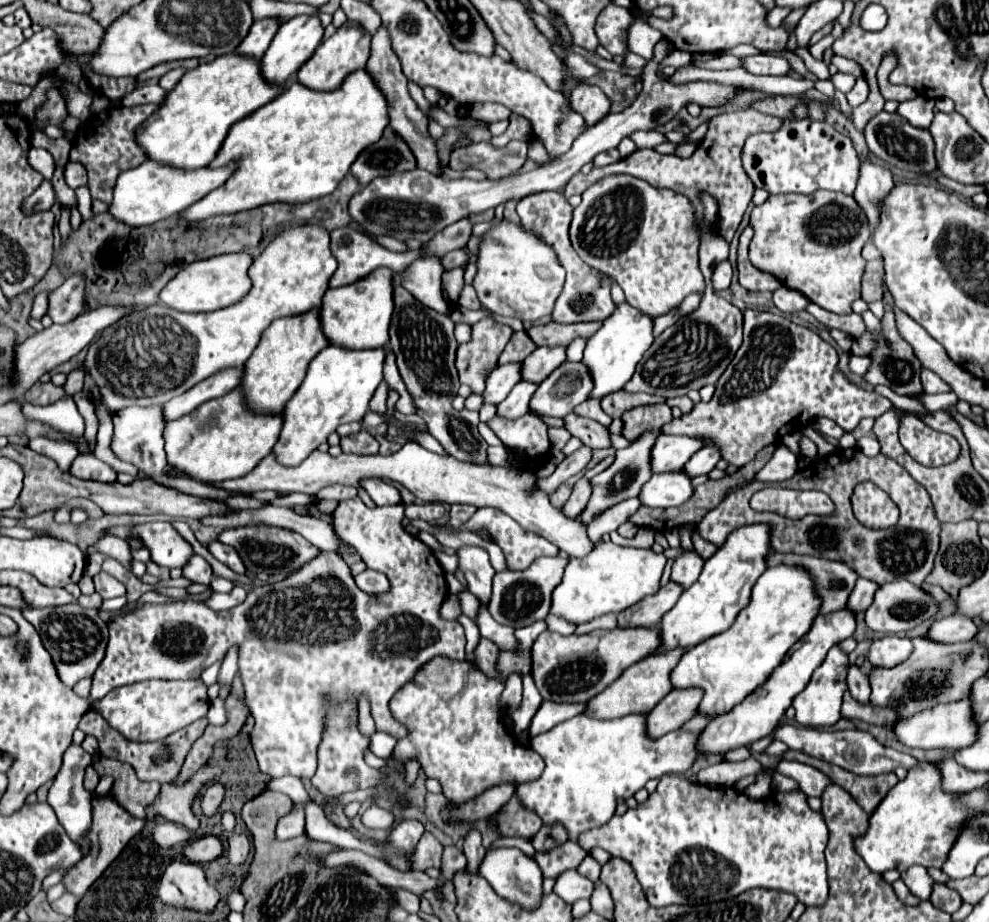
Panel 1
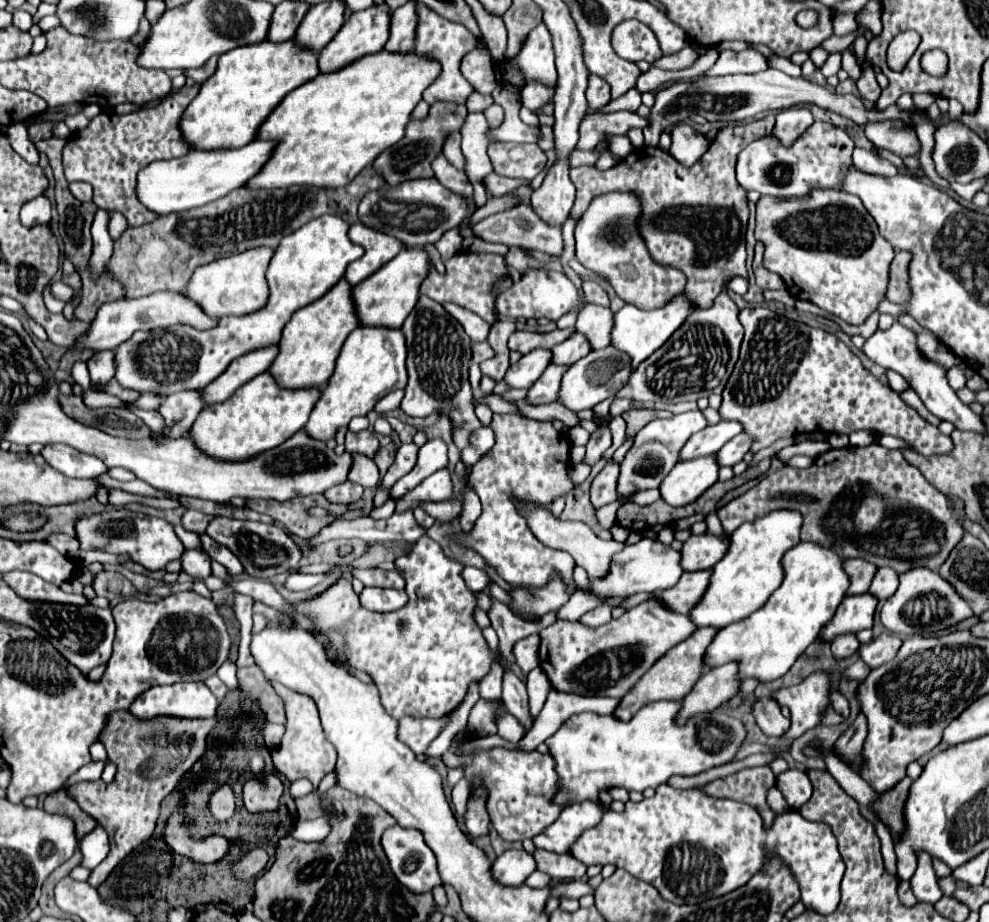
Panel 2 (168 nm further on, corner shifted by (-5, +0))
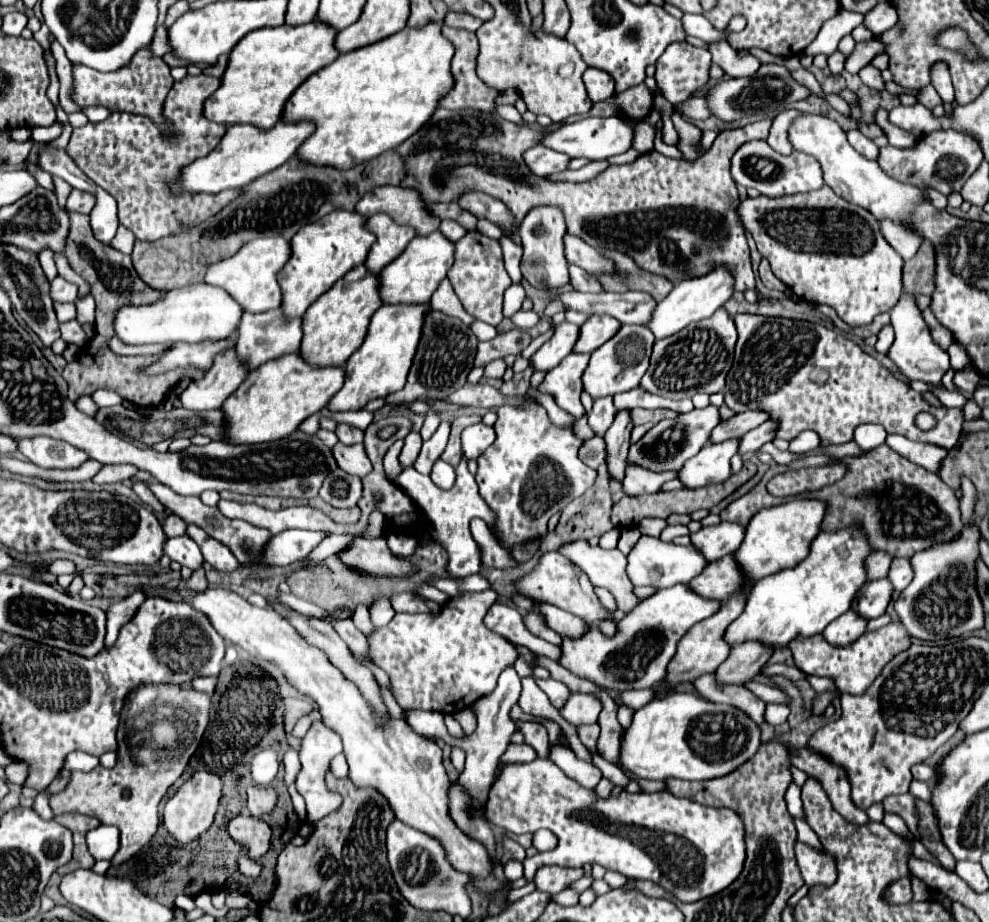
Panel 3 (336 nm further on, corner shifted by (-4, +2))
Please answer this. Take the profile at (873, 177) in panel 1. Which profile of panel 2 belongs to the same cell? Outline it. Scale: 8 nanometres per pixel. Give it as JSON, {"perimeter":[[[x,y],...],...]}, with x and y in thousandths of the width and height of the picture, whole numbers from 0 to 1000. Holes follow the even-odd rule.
{"perimeter":[[[865,161],[862,165],[862,180],[869,184],[869,187],[875,187],[875,189],[887,189],[887,191],[907,191],[909,184],[895,171],[891,171],[889,167],[885,165],[879,165],[879,163],[871,163],[871,161]]]}

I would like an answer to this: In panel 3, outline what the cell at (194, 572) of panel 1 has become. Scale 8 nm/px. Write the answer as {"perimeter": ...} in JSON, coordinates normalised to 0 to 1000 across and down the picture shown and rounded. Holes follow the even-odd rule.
{"perimeter":[[[188,579],[186,581],[178,581],[178,584],[170,584],[166,588],[166,601],[172,603],[172,607],[178,607],[184,614],[190,614],[194,618],[198,618],[206,610],[200,590]]]}

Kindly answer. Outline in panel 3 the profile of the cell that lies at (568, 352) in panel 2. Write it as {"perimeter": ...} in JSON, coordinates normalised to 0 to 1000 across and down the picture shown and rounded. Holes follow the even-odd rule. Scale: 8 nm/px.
{"perimeter":[[[601,341],[586,354],[586,367],[580,375],[580,382],[601,382],[615,367],[627,358],[627,349],[615,341]]]}

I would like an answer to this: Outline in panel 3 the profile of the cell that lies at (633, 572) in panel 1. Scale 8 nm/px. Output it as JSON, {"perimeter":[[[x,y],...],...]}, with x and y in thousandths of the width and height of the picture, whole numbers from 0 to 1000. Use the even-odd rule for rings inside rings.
{"perimeter":[[[649,581],[641,597],[635,601],[635,625],[641,636],[663,636],[677,638],[690,631],[698,631],[714,616],[714,605],[704,592],[684,592],[679,588],[669,588],[665,584]]]}

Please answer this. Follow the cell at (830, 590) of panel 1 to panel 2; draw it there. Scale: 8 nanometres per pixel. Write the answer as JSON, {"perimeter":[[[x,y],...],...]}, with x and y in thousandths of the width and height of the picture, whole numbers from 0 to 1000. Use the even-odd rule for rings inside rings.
{"perimeter":[[[862,605],[862,607],[854,607],[852,616],[858,625],[858,638],[856,638],[856,646],[865,646],[865,644],[873,644],[877,642],[879,633],[881,633],[881,625],[885,625],[885,614],[871,607],[871,605]]]}

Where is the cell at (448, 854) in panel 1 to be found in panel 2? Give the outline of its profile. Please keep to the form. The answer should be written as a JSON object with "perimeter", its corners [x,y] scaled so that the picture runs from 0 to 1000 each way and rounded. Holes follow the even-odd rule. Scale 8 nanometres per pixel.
{"perimeter":[[[515,920],[501,931],[496,937],[496,948],[507,961],[527,961],[531,959],[533,950],[541,946],[541,941],[541,933],[535,924]]]}

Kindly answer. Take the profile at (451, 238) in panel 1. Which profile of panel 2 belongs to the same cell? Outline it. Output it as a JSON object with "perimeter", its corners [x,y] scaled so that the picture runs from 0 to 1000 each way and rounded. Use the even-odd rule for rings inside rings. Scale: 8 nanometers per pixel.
{"perimeter":[[[525,221],[525,223],[519,223],[515,228],[496,232],[490,239],[482,241],[476,247],[476,252],[478,252],[478,256],[482,256],[482,258],[486,258],[490,262],[507,262],[507,265],[515,265],[515,267],[529,267],[529,269],[545,271],[545,273],[559,275],[559,278],[565,278],[567,271],[569,271],[567,247],[545,239],[545,234],[543,234],[543,230],[539,228],[537,221]]]}

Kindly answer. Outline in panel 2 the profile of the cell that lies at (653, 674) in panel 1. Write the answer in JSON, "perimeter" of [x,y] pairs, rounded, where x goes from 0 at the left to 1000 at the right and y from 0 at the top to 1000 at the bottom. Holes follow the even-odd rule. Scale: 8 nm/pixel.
{"perimeter":[[[701,685],[695,694],[687,696],[685,701],[680,701],[670,714],[666,714],[650,733],[648,738],[628,757],[626,766],[622,768],[620,777],[634,783],[638,781],[638,777],[650,768],[656,761],[664,761],[664,759],[689,759],[703,742],[703,738],[711,731],[711,707],[715,705],[715,701],[719,698],[723,685]]]}

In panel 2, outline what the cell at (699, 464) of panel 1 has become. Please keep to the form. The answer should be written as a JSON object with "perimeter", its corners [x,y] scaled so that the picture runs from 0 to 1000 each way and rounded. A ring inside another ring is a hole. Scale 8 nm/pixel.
{"perimeter":[[[745,471],[739,479],[735,479],[725,492],[725,503],[727,505],[741,505],[745,501],[751,499],[753,490],[757,488],[757,482],[759,482],[759,475],[755,471]]]}

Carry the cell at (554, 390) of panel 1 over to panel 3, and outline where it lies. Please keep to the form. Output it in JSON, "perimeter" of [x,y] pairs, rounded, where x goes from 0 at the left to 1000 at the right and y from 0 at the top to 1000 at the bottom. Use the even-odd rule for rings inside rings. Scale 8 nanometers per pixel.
{"perimeter":[[[631,351],[623,364],[619,364],[615,371],[611,371],[605,380],[599,382],[597,395],[593,399],[593,406],[588,408],[590,423],[599,432],[609,432],[609,430],[621,430],[625,425],[635,425],[643,421],[655,401],[659,375],[661,375],[661,362],[653,354],[635,354]]]}

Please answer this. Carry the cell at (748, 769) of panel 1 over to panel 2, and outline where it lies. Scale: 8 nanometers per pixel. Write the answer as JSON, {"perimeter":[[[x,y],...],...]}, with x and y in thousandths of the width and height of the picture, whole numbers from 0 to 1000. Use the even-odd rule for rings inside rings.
{"perimeter":[[[796,835],[786,839],[786,855],[800,876],[810,876],[820,866],[822,857],[818,842],[808,835]]]}

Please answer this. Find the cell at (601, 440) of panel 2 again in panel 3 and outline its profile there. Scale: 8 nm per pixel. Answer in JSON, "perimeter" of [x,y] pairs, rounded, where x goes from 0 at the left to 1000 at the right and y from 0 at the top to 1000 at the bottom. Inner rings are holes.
{"perimeter":[[[619,430],[603,432],[599,445],[595,447],[595,462],[601,466],[603,473],[611,473],[617,458],[621,458],[621,449],[623,449],[623,443],[619,436]]]}

